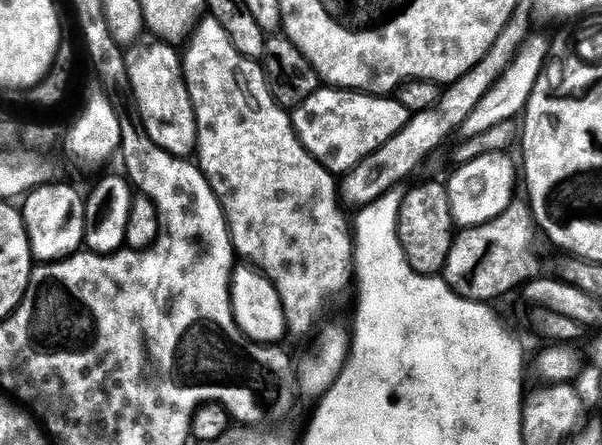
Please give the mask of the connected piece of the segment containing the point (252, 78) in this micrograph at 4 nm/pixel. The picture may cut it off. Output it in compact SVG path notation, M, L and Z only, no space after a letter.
M204 16L201 24L197 26L192 37L189 38L183 49L183 68L185 70L185 86L191 95L193 110L197 116L197 152L195 154L196 164L201 173L207 179L211 191L219 199L219 203L225 212L225 218L229 224L229 234L233 240L233 251L242 262L248 263L257 272L267 278L279 291L279 299L283 303L283 315L285 316L285 327L290 334L297 337L305 337L313 329L313 324L320 317L325 309L325 304L329 299L341 292L350 284L351 276L355 271L355 237L351 232L351 221L345 218L346 210L343 208L342 200L339 196L339 181L334 174L330 173L325 166L319 164L311 154L305 150L303 143L297 137L297 132L293 126L293 118L286 110L281 108L281 104L274 99L269 90L269 84L265 78L265 71L260 64L252 57L245 57L237 48L235 43L227 35L225 28L215 20L214 17Z

